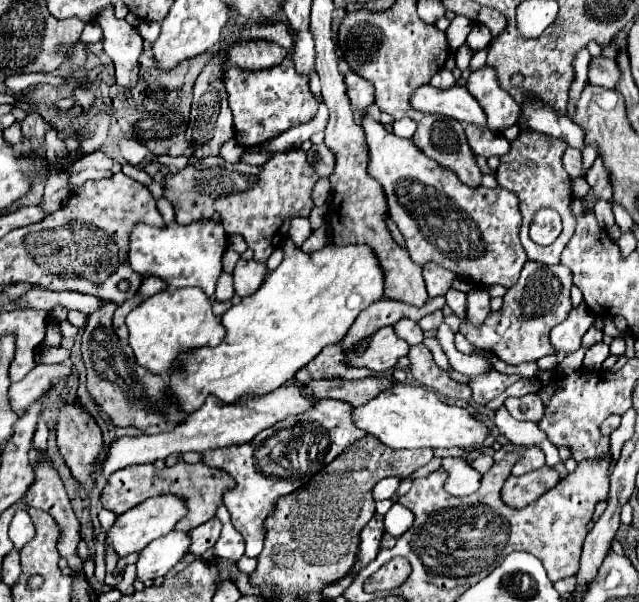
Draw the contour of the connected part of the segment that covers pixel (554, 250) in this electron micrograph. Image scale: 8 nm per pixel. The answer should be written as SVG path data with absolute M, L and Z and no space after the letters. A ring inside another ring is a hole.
M529 130L525 134L519 134L519 138L511 144L511 152L501 158L501 166L497 170L499 186L503 186L505 190L513 190L521 200L521 214L523 214L523 224L521 224L521 232L519 232L521 244L523 244L527 256L529 256L529 260L535 260L535 262L541 262L541 264L559 264L561 252L575 232L573 214L569 210L569 202L573 200L571 180L565 174L563 164L561 164L561 154L565 152L565 148L567 148L565 142L561 142L557 138L549 138L545 134L537 134L535 130ZM543 208L557 210L561 220L563 220L563 232L549 246L539 246L529 238L531 220Z

